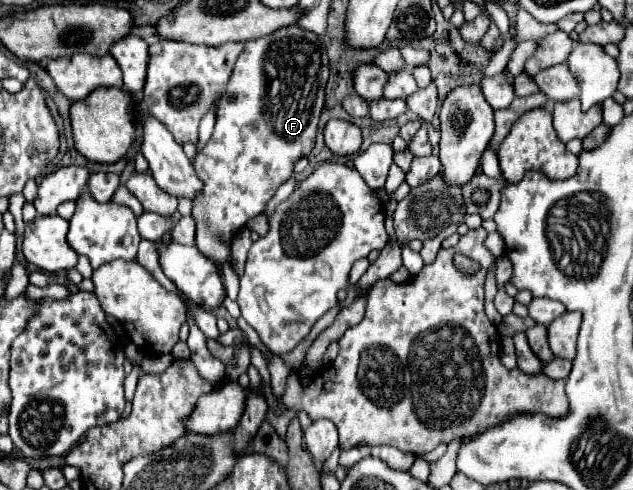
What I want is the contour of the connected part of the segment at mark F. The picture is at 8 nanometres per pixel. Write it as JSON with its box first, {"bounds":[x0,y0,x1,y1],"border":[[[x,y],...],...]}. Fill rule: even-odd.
{"bounds":[192,26,328,262],"border":[[[286,26],[268,36],[244,42],[244,52],[236,60],[226,94],[216,110],[214,134],[192,164],[204,182],[192,208],[192,216],[196,220],[196,248],[212,262],[228,262],[232,238],[246,226],[248,220],[264,212],[266,202],[274,196],[278,186],[292,176],[294,164],[312,152],[318,120],[326,102],[328,76],[328,52],[322,38],[314,32],[298,26]]]}

